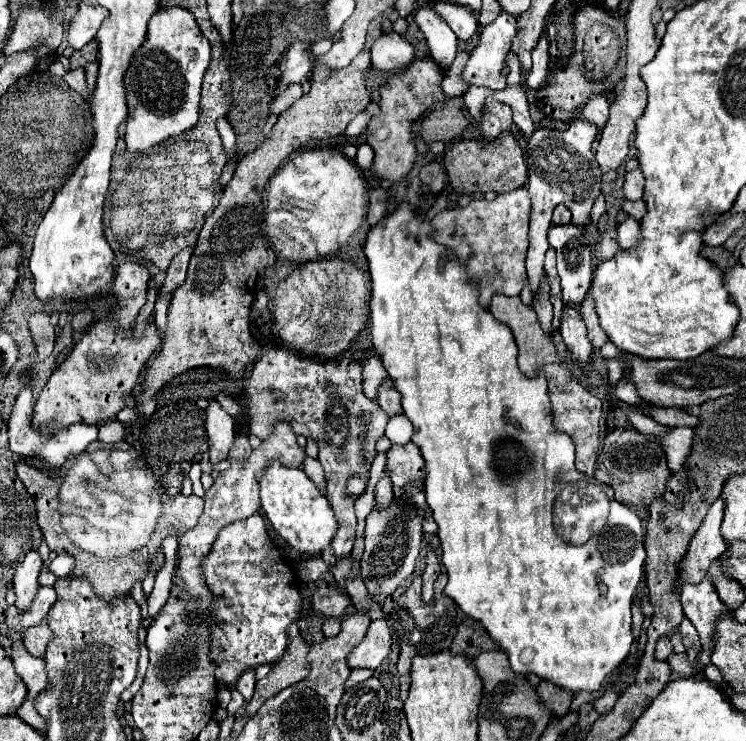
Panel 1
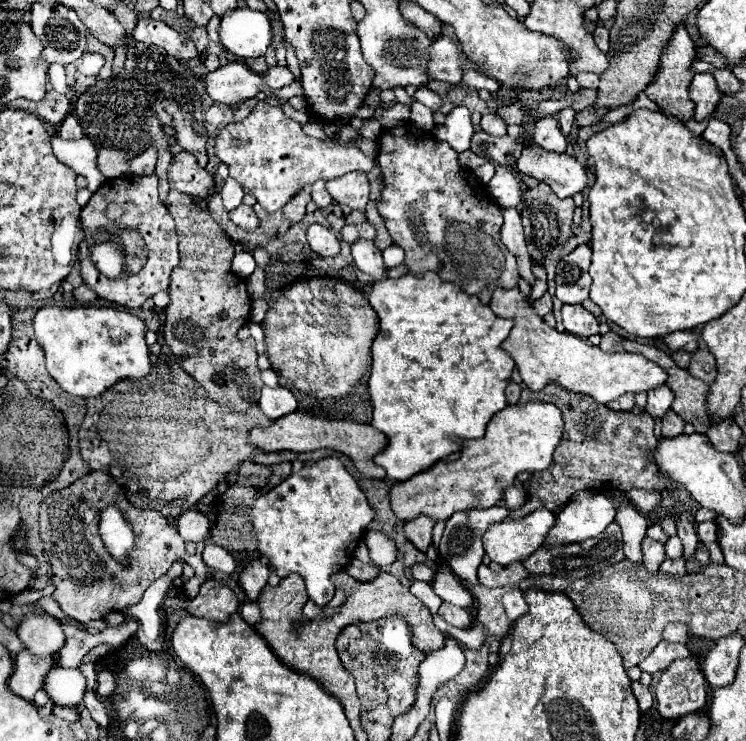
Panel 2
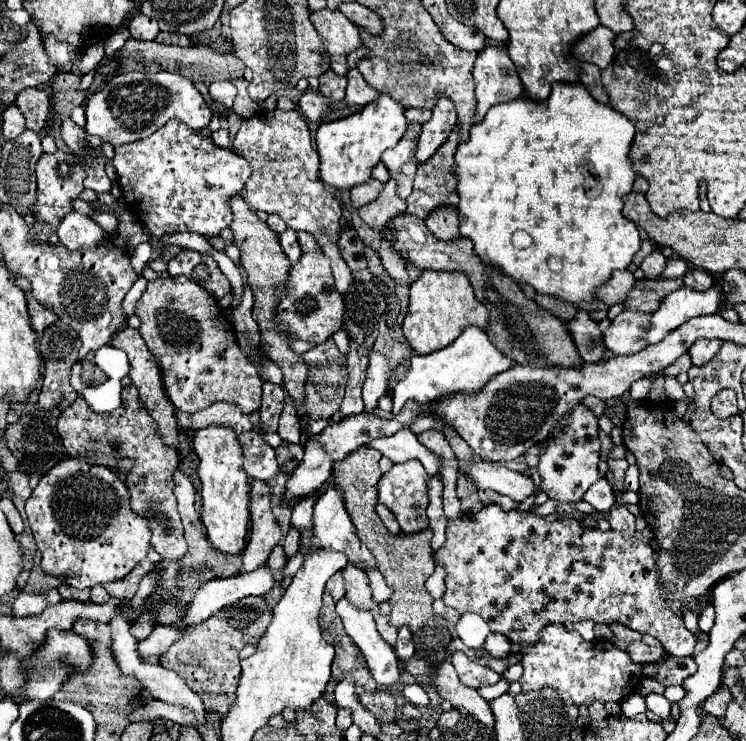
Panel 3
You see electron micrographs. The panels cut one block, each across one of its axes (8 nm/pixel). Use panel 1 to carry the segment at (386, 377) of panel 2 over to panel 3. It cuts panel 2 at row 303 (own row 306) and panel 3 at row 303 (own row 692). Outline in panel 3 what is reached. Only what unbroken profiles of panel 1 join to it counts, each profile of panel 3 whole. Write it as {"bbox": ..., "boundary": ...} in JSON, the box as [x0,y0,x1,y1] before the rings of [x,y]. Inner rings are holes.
{"bbox":[454,82,640,304],"boundary":[[[560,82],[552,84],[552,94],[546,100],[534,102],[528,98],[518,98],[512,102],[496,104],[488,110],[482,122],[474,124],[470,128],[470,140],[458,146],[458,152],[454,156],[456,160],[456,172],[458,172],[458,196],[460,196],[460,234],[470,238],[474,242],[474,250],[482,258],[482,262],[492,264],[500,268],[506,276],[514,278],[516,282],[524,282],[536,288],[536,292],[544,292],[550,296],[560,296],[562,300],[568,300],[572,304],[578,302],[594,302],[594,292],[614,270],[626,270],[632,264],[632,258],[636,250],[640,248],[640,232],[634,222],[626,220],[622,216],[622,198],[632,192],[632,184],[636,178],[636,172],[632,168],[630,160],[630,144],[634,140],[634,124],[624,118],[620,112],[610,108],[608,104],[596,102],[590,92],[584,88],[582,82]]]}

